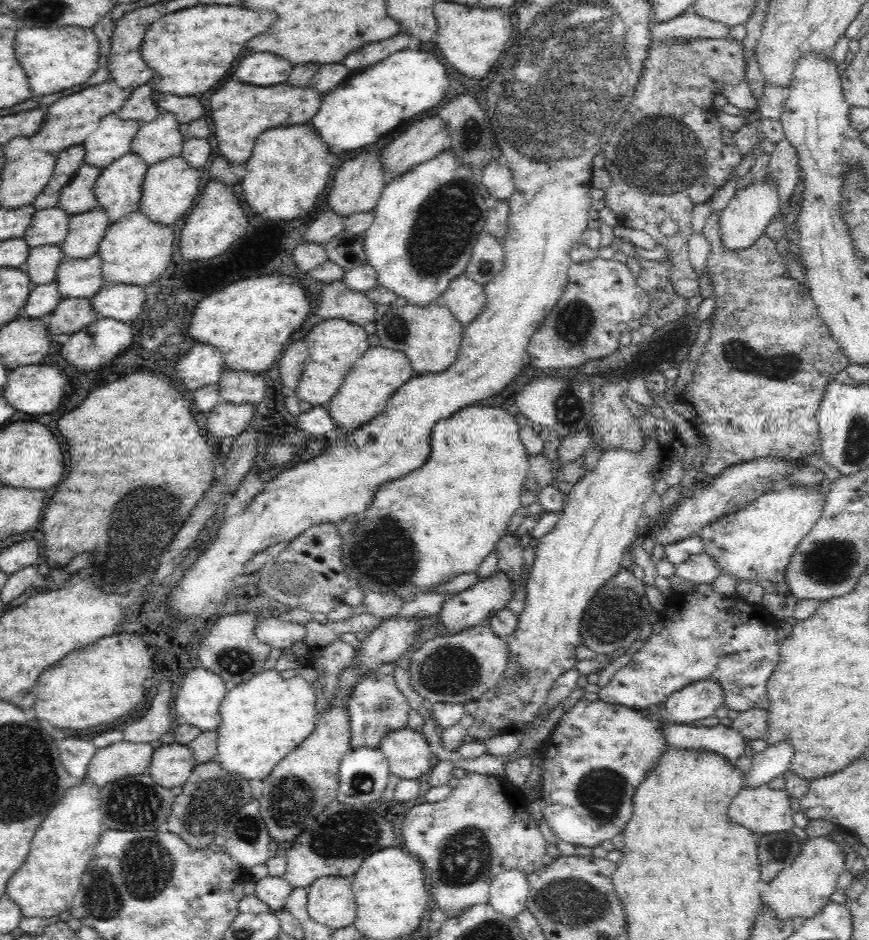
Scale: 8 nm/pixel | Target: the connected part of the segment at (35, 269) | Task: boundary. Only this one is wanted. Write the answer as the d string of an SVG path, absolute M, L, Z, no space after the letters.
M46 244L34 247L26 260L32 285L49 283L56 280L60 264L65 260L62 244Z

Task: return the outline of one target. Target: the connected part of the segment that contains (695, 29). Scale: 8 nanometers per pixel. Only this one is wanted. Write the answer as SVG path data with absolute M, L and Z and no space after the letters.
M692 8L687 9L684 14L678 14L669 21L652 24L650 26L650 39L652 42L665 38L686 39L694 37L722 38L728 35L728 25L716 21L716 19L704 18Z

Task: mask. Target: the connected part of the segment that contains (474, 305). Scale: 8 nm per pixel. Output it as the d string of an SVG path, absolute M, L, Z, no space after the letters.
M463 274L456 276L441 293L445 304L462 326L470 324L487 302L485 286Z

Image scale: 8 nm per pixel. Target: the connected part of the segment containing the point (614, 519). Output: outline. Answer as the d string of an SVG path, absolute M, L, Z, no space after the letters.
M643 416L639 423L643 445L640 450L603 450L594 467L586 471L567 493L563 510L554 528L543 536L535 548L535 564L527 585L523 611L518 616L518 628L501 639L508 647L507 668L501 680L476 701L478 710L473 716L467 739L489 739L498 735L526 731L537 722L548 705L549 692L556 678L577 663L574 648L581 642L581 614L590 602L591 596L602 583L610 580L619 570L624 552L634 547L639 531L638 520L644 513L644 504L655 493L656 484L662 480L664 468L674 460L684 460L688 445L676 432L674 423L666 417Z

